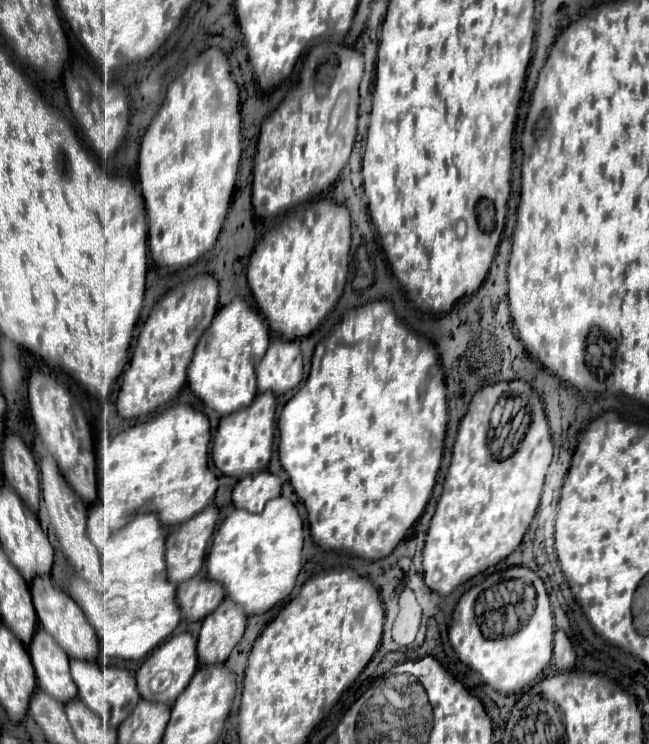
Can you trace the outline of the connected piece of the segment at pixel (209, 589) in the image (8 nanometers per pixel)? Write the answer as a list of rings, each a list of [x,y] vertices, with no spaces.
[[[196,576],[196,580],[188,580],[188,584],[180,584],[176,592],[176,602],[186,622],[202,622],[222,600],[224,592],[200,576]]]

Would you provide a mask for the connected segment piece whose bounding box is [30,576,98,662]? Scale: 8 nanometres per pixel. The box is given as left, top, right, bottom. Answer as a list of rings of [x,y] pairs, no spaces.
[[[50,576],[36,578],[30,584],[30,594],[32,594],[32,602],[34,602],[34,608],[36,608],[40,628],[44,628],[70,658],[94,662],[96,656],[98,656],[98,638],[96,638],[94,628],[88,624],[86,616],[78,608],[78,604],[72,598],[68,598],[68,594],[58,590]]]

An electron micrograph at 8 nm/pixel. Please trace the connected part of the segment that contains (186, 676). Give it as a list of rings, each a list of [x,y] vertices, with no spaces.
[[[188,632],[172,636],[160,648],[156,648],[148,656],[148,660],[140,666],[140,670],[136,672],[138,692],[140,692],[142,700],[172,706],[176,702],[176,698],[184,692],[184,688],[190,684],[196,670],[198,670],[198,664],[196,664],[196,640]]]

